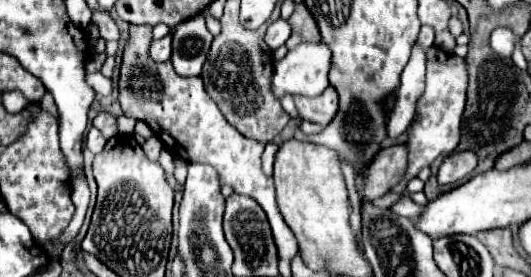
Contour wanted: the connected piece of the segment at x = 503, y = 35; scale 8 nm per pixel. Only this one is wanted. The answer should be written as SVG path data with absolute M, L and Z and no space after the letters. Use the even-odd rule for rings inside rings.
M497 27L491 33L491 39L489 39L491 49L495 53L499 53L501 57L511 57L511 53L513 53L513 41L515 41L515 35L509 29L505 29L505 27Z

